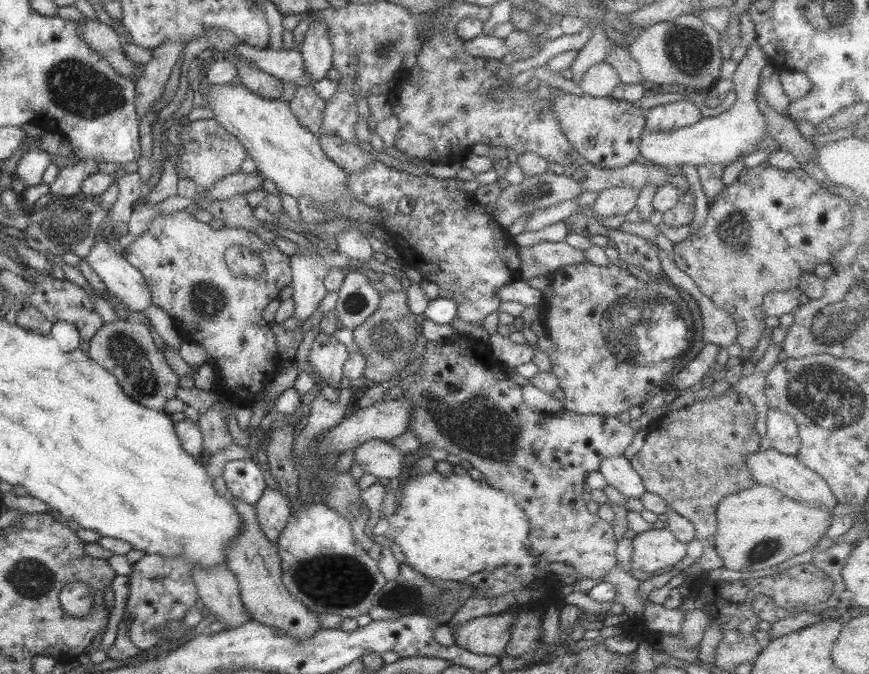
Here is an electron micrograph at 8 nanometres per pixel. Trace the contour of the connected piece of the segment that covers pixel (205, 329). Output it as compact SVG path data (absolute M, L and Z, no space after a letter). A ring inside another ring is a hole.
M187 209L184 211L171 212L168 216L159 216L158 218L155 218L152 221L152 224L148 227L148 230L125 248L124 257L134 268L138 269L143 274L151 294L151 304L160 306L166 314L169 314L180 334L186 335L188 338L192 338L194 343L199 343L199 345L206 350L206 356L208 358L206 363L212 365L217 373L214 388L220 391L220 396L223 396L227 400L235 401L239 406L249 408L252 408L254 403L257 401L265 400L268 384L276 377L272 372L278 368L278 360L280 360L280 357L278 357L279 352L278 346L276 345L276 338L271 330L272 322L264 321L262 313L264 312L264 308L266 308L272 300L279 298L278 294L284 286L288 286L292 282L293 276L291 273L290 255L286 255L278 251L274 241L272 241L270 245L266 245L258 235L246 230L245 228L225 226L223 229L214 230L208 223L198 221L189 209ZM237 244L249 248L254 254L257 254L263 260L263 271L259 277L235 275L229 269L229 266L225 261L225 254L228 248L232 245L236 246Z

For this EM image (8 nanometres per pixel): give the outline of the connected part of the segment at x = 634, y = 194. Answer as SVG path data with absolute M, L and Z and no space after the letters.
M612 188L604 190L595 203L589 208L593 209L599 218L609 216L626 215L632 208L636 207L639 190L634 188Z

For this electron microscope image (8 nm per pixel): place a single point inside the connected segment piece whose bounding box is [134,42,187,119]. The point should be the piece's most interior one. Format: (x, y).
(150, 87)

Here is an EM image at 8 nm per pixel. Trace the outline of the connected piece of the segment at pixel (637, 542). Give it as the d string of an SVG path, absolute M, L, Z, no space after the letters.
M667 528L648 530L633 539L631 571L639 576L675 567L687 556L687 544L678 542Z

